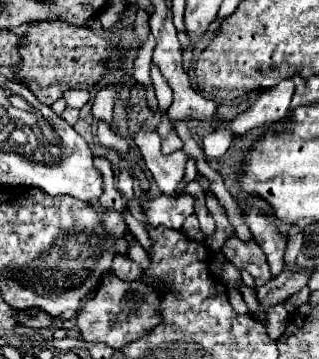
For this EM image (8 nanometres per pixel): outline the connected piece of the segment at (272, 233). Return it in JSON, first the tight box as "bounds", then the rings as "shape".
{"bounds":[243,210,287,276],"shape":[[[243,210],[243,218],[245,224],[251,228],[253,238],[257,240],[257,244],[263,248],[265,256],[267,256],[267,264],[271,270],[271,276],[279,276],[283,270],[283,254],[285,254],[285,246],[287,246],[287,238],[281,236],[275,226],[271,224],[271,220],[267,216],[263,216],[259,210]]]}

